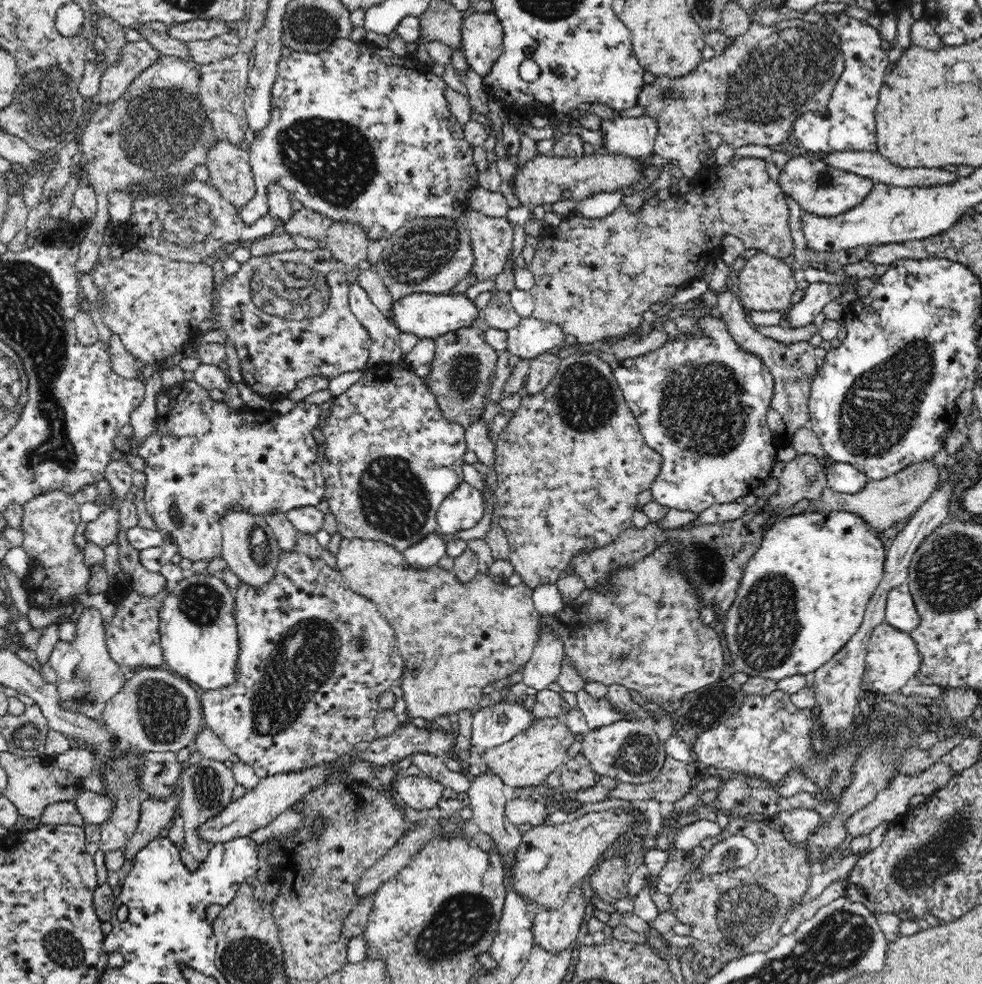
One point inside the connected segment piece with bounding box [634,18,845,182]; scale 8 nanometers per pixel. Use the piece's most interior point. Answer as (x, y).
(752, 93)

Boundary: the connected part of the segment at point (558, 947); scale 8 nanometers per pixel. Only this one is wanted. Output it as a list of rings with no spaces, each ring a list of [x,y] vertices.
[[[580,883],[574,885],[560,910],[540,909],[533,920],[533,945],[552,954],[575,948],[576,934],[584,920],[584,896]]]

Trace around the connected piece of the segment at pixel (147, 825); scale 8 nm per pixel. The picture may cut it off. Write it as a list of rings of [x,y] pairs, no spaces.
[[[172,793],[167,800],[152,799],[144,797],[144,800],[140,804],[140,818],[138,820],[137,828],[132,835],[132,838],[129,838],[126,842],[126,846],[121,850],[124,853],[125,861],[134,860],[136,853],[147,844],[150,844],[152,840],[160,836],[160,831],[164,829],[170,820],[173,820],[173,817],[177,813],[177,808],[179,807],[179,795]]]

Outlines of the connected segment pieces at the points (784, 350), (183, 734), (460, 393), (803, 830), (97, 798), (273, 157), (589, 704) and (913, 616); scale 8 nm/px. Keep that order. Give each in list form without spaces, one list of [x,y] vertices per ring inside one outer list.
[[[734,289],[718,294],[718,308],[721,313],[720,318],[726,323],[726,328],[736,345],[746,353],[760,357],[766,369],[770,371],[775,383],[774,394],[767,412],[767,424],[778,446],[790,446],[794,432],[810,422],[811,384],[819,367],[816,364],[816,341],[778,342],[764,336],[746,321],[747,309],[740,304]]]
[[[165,667],[147,668],[135,673],[131,680],[125,682],[122,691],[108,700],[104,712],[100,714],[100,719],[120,741],[124,741],[132,749],[176,754],[182,748],[192,748],[196,735],[206,726],[201,708],[200,697],[190,686],[189,681],[170,672]]]
[[[475,325],[450,331],[437,336],[433,341],[435,355],[426,378],[428,389],[436,397],[436,405],[442,417],[456,421],[468,430],[474,421],[482,418],[488,400],[488,389],[495,377],[499,352],[488,344],[485,332]]]
[[[788,808],[788,810],[778,812],[774,817],[779,822],[785,823],[792,841],[800,844],[804,844],[811,835],[812,828],[822,822],[820,813],[814,808]]]
[[[83,789],[74,801],[76,808],[83,815],[85,823],[102,824],[117,807],[115,798]]]
[[[347,38],[336,39],[326,50],[319,53],[292,51],[290,56],[282,57],[278,63],[278,72],[274,81],[271,94],[271,117],[262,134],[255,138],[250,146],[250,165],[256,182],[256,194],[254,200],[250,200],[239,216],[242,224],[252,226],[262,216],[269,214],[266,189],[271,183],[280,183],[292,196],[302,203],[306,209],[318,212],[335,222],[346,222],[360,225],[366,233],[369,241],[384,242],[393,232],[396,232],[406,222],[414,218],[450,218],[457,222],[464,221],[465,214],[469,210],[469,192],[480,187],[479,170],[474,163],[473,147],[466,141],[464,124],[461,124],[456,115],[449,109],[448,101],[444,96],[444,90],[448,85],[440,75],[432,73],[431,68],[417,58],[396,54],[389,45],[381,47],[365,40],[361,43],[353,42]]]
[[[582,694],[578,696],[577,705],[590,730],[596,730],[613,722],[624,720],[624,715],[620,711],[616,711],[605,699],[597,700],[594,696]]]
[[[907,583],[894,587],[888,595],[886,605],[886,623],[894,629],[910,633],[920,626],[920,613]]]

